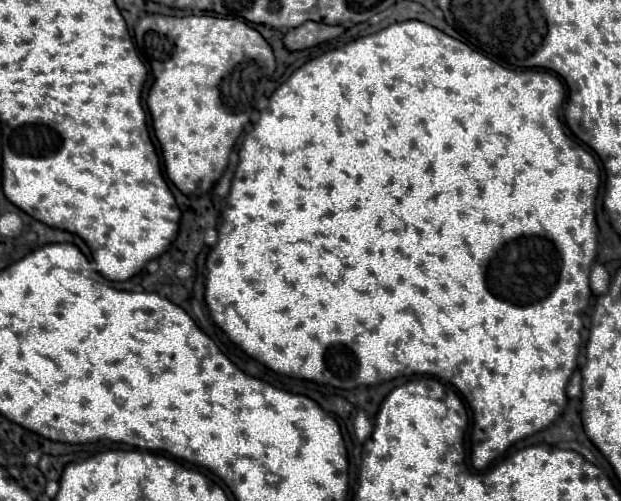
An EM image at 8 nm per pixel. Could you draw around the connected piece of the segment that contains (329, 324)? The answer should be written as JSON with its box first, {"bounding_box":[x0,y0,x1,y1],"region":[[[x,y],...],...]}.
{"bounding_box":[205,20,599,470],"region":[[[405,20],[399,24],[391,24],[375,34],[369,34],[365,38],[353,40],[345,44],[343,48],[335,48],[331,52],[321,54],[319,58],[309,60],[303,64],[297,72],[289,76],[287,82],[283,82],[269,98],[269,106],[261,112],[261,118],[255,122],[253,130],[245,136],[243,146],[241,146],[241,164],[237,166],[237,172],[231,182],[231,194],[227,200],[227,208],[223,212],[223,226],[219,228],[219,242],[207,256],[207,284],[205,284],[205,300],[209,306],[209,312],[213,320],[221,326],[221,330],[235,342],[239,344],[251,358],[263,362],[267,368],[271,368],[277,374],[285,376],[295,376],[295,378],[305,378],[305,380],[315,380],[323,384],[331,384],[335,388],[357,388],[357,386],[369,386],[377,382],[385,382],[397,376],[409,376],[409,374],[431,374],[437,376],[439,380],[455,386],[467,404],[473,410],[473,456],[471,464],[475,470],[487,470],[493,462],[503,456],[511,444],[517,440],[523,440],[543,428],[547,428],[553,420],[563,412],[567,404],[567,384],[577,368],[577,356],[581,348],[581,328],[583,328],[583,318],[581,312],[589,306],[589,272],[591,264],[596,259],[597,254],[597,222],[595,222],[595,196],[599,188],[599,166],[595,158],[575,140],[571,140],[559,120],[559,110],[565,102],[567,91],[562,80],[547,70],[533,69],[510,69],[503,68],[501,64],[493,62],[491,58],[475,52],[467,44],[447,36],[445,32],[419,22],[419,20]]]}

